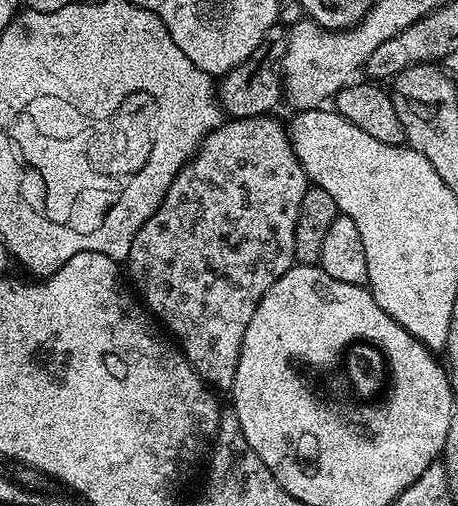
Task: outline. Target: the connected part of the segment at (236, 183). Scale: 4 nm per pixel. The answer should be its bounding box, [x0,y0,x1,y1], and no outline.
[126,114,310,390]

